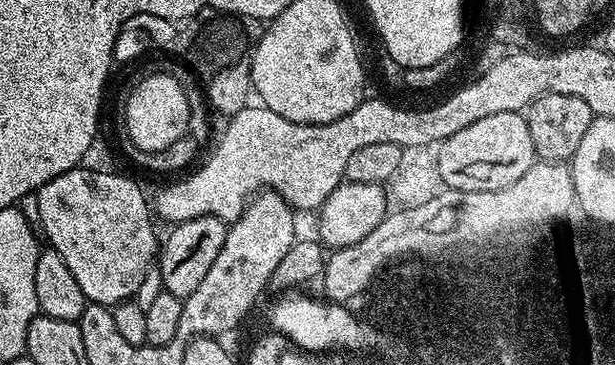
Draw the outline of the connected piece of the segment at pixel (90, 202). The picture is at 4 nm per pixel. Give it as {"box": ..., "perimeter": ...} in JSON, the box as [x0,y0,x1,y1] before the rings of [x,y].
{"box":[37,168,157,308],"perimeter":[[[76,168],[45,183],[37,192],[38,198],[38,225],[41,227],[42,237],[47,237],[51,241],[48,242],[50,249],[57,251],[61,260],[69,264],[69,272],[73,272],[73,280],[81,284],[81,292],[85,292],[88,303],[114,308],[120,302],[134,299],[157,258],[155,230],[151,227],[153,210],[152,207],[151,210],[147,207],[147,198],[143,195],[142,188],[121,172],[106,174]]]}

